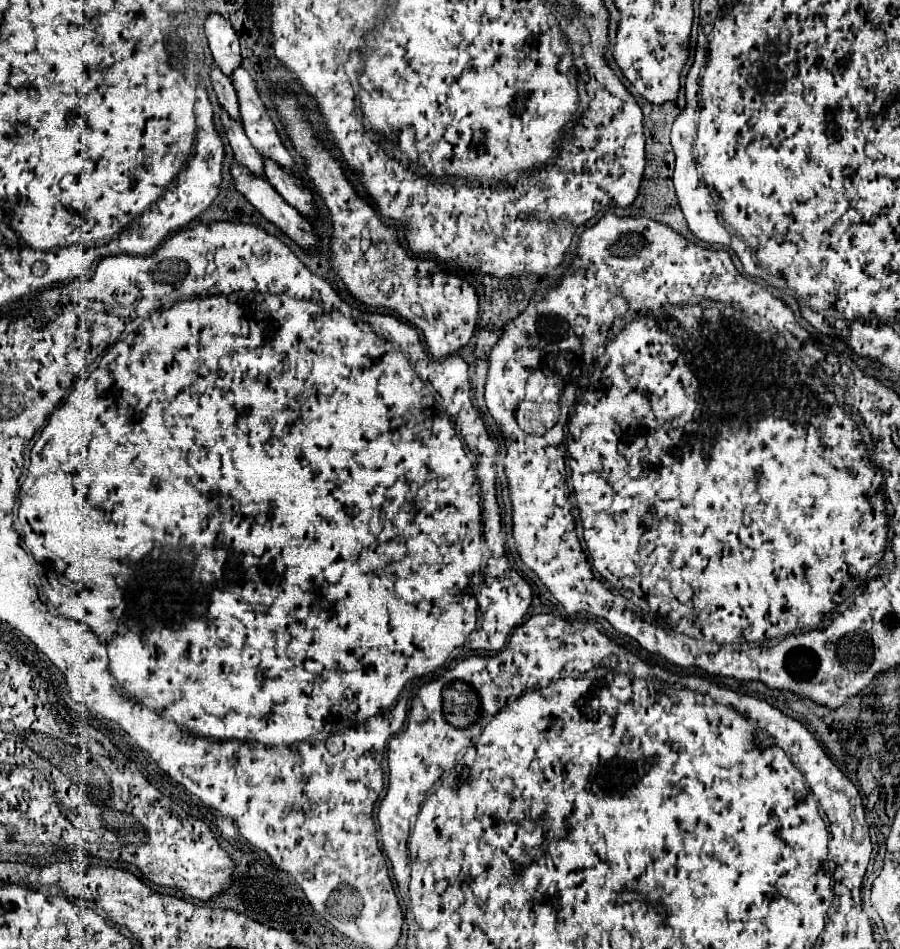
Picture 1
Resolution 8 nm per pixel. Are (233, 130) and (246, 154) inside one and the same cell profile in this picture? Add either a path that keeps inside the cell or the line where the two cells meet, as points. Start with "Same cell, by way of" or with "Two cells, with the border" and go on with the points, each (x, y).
Same cell, by way of (240, 141)

